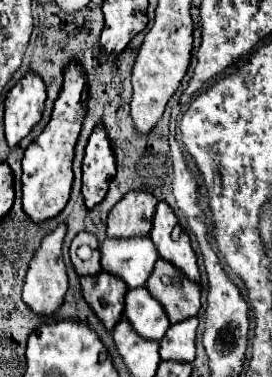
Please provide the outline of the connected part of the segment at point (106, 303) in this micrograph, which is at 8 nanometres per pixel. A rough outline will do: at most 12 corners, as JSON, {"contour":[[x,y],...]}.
{"contour":[[101,271],[81,293],[103,327],[123,317],[123,281]]}

